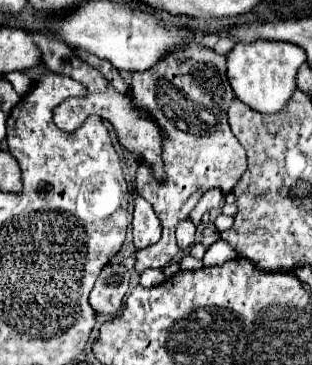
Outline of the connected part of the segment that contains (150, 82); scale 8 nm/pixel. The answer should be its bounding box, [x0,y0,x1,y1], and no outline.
[131,41,247,273]

